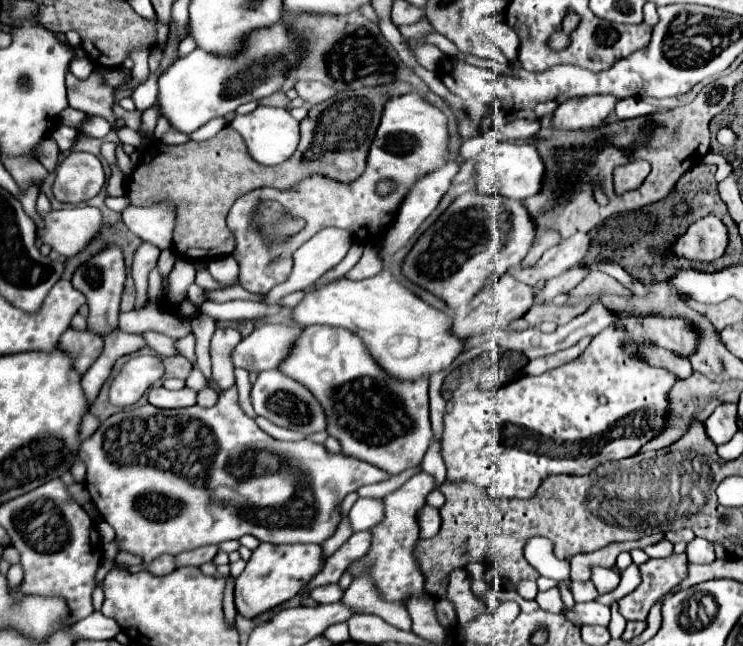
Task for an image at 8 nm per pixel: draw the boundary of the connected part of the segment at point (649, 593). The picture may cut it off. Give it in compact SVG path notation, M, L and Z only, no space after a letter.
M671 554L667 558L649 558L639 564L641 584L617 600L619 612L625 620L645 620L651 606L657 604L687 576L687 556Z

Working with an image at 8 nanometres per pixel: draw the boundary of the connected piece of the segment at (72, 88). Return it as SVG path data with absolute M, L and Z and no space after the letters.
M71 72L65 76L67 80L67 100L69 106L85 112L107 118L115 128L115 116L111 112L113 100L113 88L105 86L101 82L101 72L93 72L87 80L77 80Z

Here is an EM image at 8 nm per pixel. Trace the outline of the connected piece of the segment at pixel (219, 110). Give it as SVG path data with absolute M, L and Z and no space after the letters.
M283 22L273 28L263 28L247 38L247 48L237 58L213 56L201 48L193 50L189 56L179 58L173 66L159 78L159 94L155 106L159 114L179 132L191 134L213 118L233 112L237 106L261 100L285 80L285 72L293 68L299 60L299 48L293 42L293 34L283 26Z

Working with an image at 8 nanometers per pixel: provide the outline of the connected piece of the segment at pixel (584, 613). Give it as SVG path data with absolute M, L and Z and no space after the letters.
M583 602L583 604L575 604L575 608L569 612L569 610L563 610L563 614L575 622L577 626L581 624L599 624L599 626L607 626L609 624L609 618L611 618L611 612L609 612L609 606L603 606L599 602Z

